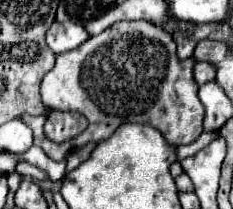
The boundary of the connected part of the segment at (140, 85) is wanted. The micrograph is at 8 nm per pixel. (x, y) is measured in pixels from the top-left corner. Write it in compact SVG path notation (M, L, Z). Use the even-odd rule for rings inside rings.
M146 20L136 22L116 22L108 30L104 30L98 36L88 38L82 46L78 46L72 52L58 54L56 66L44 76L40 92L44 94L46 106L50 110L78 110L88 118L88 130L78 134L76 138L56 144L44 136L44 122L42 116L30 116L22 114L20 120L34 132L34 146L40 146L44 154L56 162L64 160L66 154L74 146L84 146L88 142L102 142L114 134L114 130L124 122L138 122L138 124L150 124L152 128L160 130L162 136L172 146L180 144L192 144L202 134L202 120L204 120L204 106L198 100L198 84L194 80L194 66L196 58L180 60L176 54L176 42L174 38L158 28L156 24L150 24Z

